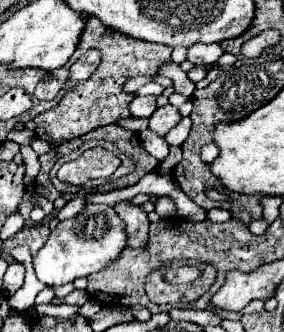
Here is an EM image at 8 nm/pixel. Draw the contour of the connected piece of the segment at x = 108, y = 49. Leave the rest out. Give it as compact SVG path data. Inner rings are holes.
M91 17L87 21L87 27L83 31L83 37L81 37L81 43L79 43L75 55L85 53L89 47L97 47L103 55L99 69L93 73L93 79L87 79L85 83L79 83L73 91L68 91L63 101L55 109L45 111L45 113L35 117L37 139L59 145L63 141L77 139L77 137L81 137L97 127L105 127L105 125L117 123L119 119L129 117L129 103L133 101L135 93L127 93L125 83L133 77L139 77L139 75L155 77L159 67L163 63L171 61L171 51L173 51L167 45L155 45L155 43L127 37L127 35L117 33L117 31L109 31L95 17Z

